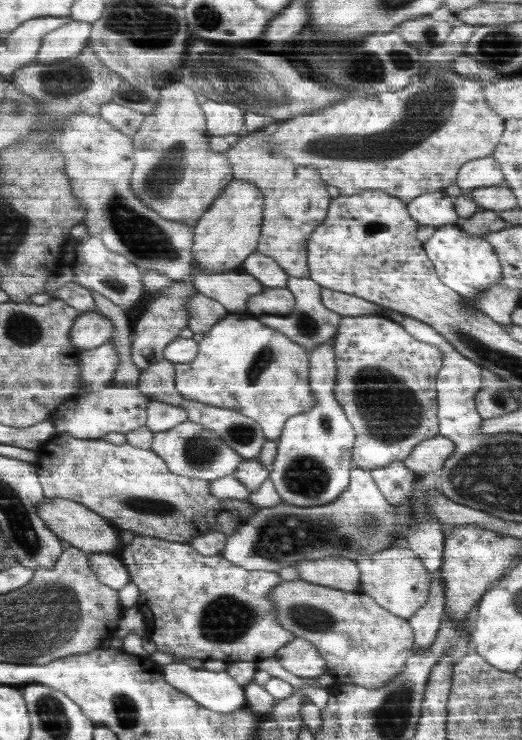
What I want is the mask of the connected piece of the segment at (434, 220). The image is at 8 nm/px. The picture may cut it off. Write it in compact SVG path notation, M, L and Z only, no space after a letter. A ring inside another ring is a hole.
M444 190L426 192L416 196L407 205L407 210L419 226L432 226L438 229L442 226L458 225L461 221L456 215L453 200Z

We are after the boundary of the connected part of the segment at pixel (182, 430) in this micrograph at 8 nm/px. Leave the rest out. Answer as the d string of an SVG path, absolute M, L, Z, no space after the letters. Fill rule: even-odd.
M190 420L170 430L154 433L151 449L163 457L172 473L209 481L237 472L244 459L235 449L224 444L220 436Z

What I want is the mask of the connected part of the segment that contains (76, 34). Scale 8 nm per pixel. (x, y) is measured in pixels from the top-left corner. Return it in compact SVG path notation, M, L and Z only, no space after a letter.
M71 20L66 26L51 32L44 39L38 62L56 62L75 57L86 47L91 46L93 24Z

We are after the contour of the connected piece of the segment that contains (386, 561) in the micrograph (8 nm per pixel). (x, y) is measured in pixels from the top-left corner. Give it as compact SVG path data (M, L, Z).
M392 545L390 548L380 552L360 555L354 561L359 566L362 593L371 596L380 605L383 605L384 608L395 613L396 616L404 617L404 619L410 621L410 617L426 603L433 576L426 572L422 560L406 545Z

